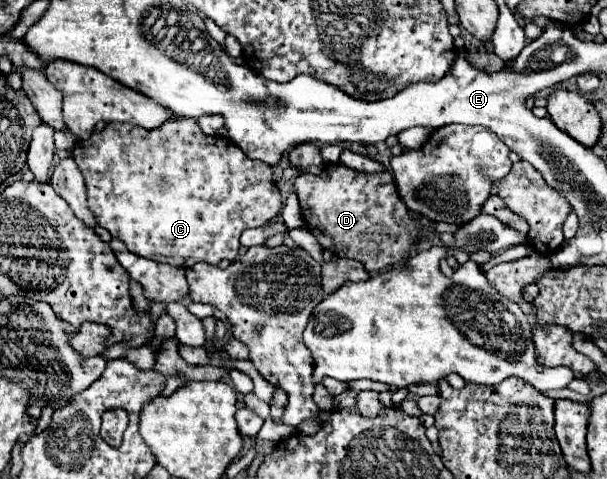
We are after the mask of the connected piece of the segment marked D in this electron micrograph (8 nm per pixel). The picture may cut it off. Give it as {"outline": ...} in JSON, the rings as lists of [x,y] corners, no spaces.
{"outline":[[[340,162],[326,164],[318,176],[300,174],[294,182],[294,188],[300,200],[302,218],[308,230],[320,242],[320,246],[330,250],[338,258],[352,258],[352,260],[362,262],[368,272],[386,270],[388,266],[394,266],[406,260],[414,242],[420,240],[420,226],[416,220],[410,218],[408,208],[404,208],[404,202],[400,200],[396,186],[394,186],[394,178],[388,170],[378,172],[378,174],[366,174],[366,172],[356,172],[352,168],[346,168]]]}

